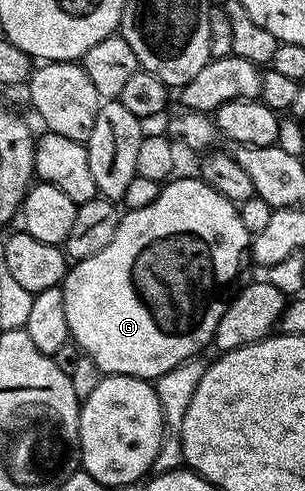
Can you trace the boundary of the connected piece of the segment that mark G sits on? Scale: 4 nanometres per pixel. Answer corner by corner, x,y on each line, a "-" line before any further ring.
172,177
160,189
153,204
145,204
145,208
127,210
119,219
119,227
113,240
109,240
109,244
105,244
105,248
101,248
101,252
97,252
97,256
78,259
68,269
67,276
61,283
64,294
65,320
68,321
70,341
74,342
86,357
91,358
93,364
97,364
97,368
104,375
124,374
134,378
154,380
160,378
165,372
177,368
183,362
202,355
204,353
202,350
207,345
209,347
212,345
217,328
221,324
221,316
225,316
227,306
237,293
237,287
240,285
239,269
242,268
243,258
245,262
245,255
249,250
249,235
239,219
240,207
221,192
217,192
209,183
204,182
202,177
179,177

